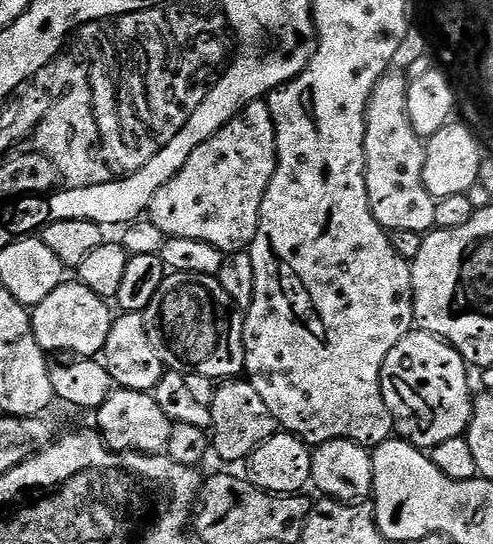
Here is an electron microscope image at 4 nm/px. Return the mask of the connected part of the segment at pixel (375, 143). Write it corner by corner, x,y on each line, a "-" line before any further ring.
387,73
374,87
370,94
370,103
366,106
366,188
370,212
376,217
378,224
387,232
396,230
411,230
422,235
434,227
436,200
428,193
424,185
424,157
426,149
423,140
415,133
406,116
407,80
398,75

